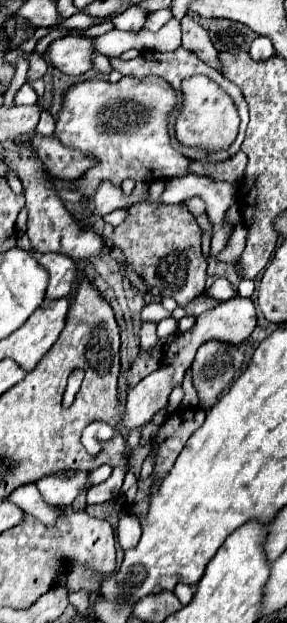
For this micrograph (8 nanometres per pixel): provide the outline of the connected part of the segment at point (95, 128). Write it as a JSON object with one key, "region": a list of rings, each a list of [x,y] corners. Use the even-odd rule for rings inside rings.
{"region":[[[122,77],[118,83],[94,79],[70,87],[64,93],[64,109],[60,111],[54,135],[66,147],[90,151],[98,157],[98,165],[88,169],[74,183],[76,191],[92,199],[100,181],[106,179],[120,185],[128,177],[134,181],[150,183],[152,179],[168,181],[186,175],[190,159],[172,149],[166,127],[166,117],[170,111],[174,111],[174,107],[176,93],[170,83],[162,81],[160,77]],[[144,111],[150,111],[150,115],[144,115]]]}

